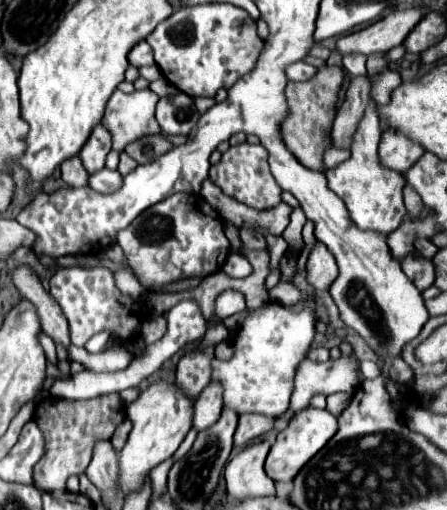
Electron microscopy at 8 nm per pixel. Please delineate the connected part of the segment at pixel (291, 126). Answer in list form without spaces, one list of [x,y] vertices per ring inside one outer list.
[[[321,67],[317,75],[309,81],[297,83],[289,81],[285,95],[289,103],[289,117],[285,119],[281,133],[287,143],[287,149],[307,167],[325,171],[323,153],[331,147],[331,121],[335,119],[339,89],[343,83],[343,69],[341,67]]]

